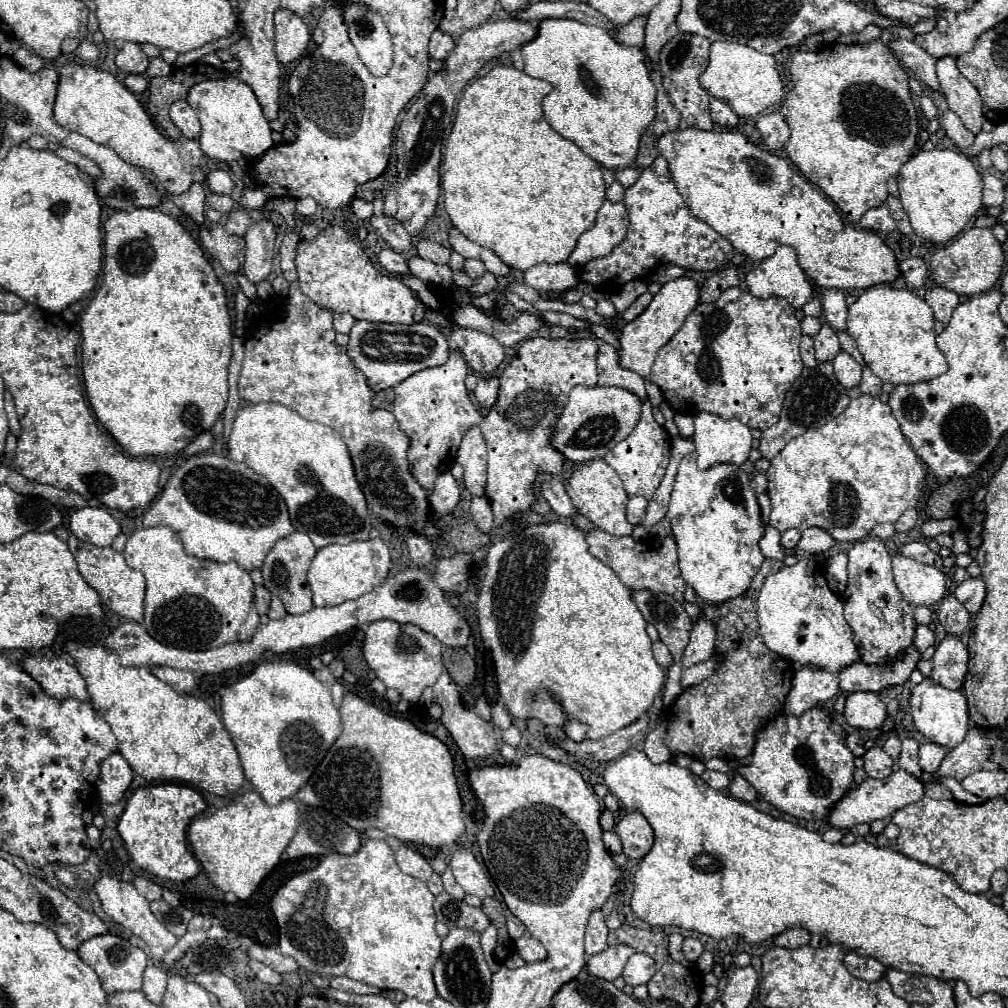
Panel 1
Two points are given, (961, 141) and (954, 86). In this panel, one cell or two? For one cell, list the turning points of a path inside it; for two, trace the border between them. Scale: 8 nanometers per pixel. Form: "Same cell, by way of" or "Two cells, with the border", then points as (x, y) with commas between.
Two cells, with the border (945, 108), (954, 111), (964, 122), (964, 125), (975, 134)

